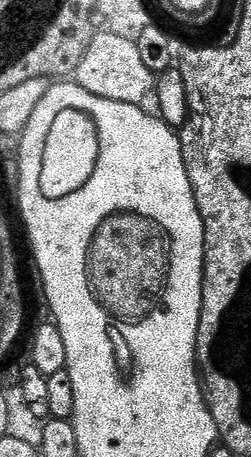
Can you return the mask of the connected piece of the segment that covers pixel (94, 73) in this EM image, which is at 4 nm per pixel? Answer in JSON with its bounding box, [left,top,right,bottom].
[74,30,157,105]

